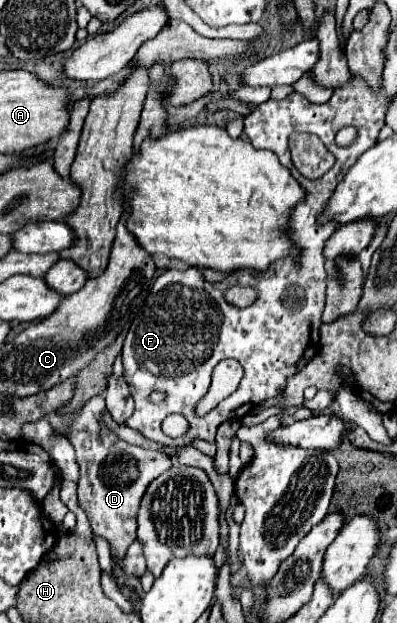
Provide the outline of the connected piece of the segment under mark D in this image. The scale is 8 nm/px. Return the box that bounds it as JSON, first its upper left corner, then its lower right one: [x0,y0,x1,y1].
[47,395,171,607]

